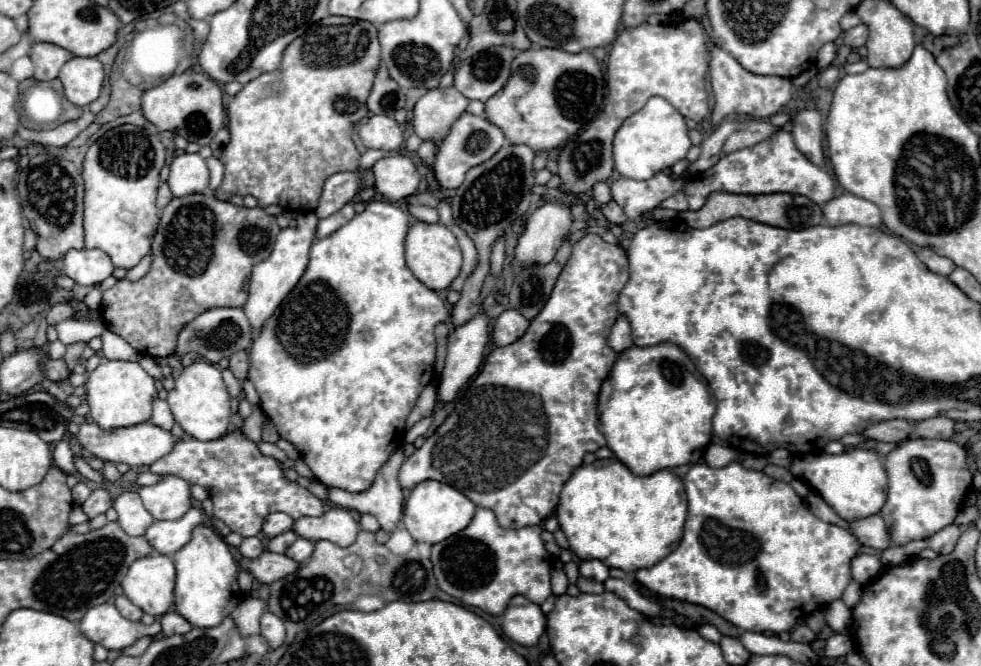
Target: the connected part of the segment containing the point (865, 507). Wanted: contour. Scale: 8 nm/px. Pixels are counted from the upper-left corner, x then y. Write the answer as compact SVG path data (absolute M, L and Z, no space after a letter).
M848 447L840 455L804 455L790 463L790 473L804 479L846 521L874 515L886 501L886 471L874 449Z

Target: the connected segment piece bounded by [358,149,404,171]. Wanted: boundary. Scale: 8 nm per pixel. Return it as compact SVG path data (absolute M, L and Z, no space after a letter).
M368 149L364 155L362 155L362 159L360 159L360 167L358 167L358 171L364 171L364 169L370 169L370 167L374 167L374 163L376 161L380 161L382 157L388 157L388 155L400 155L400 153L404 153L404 151L374 151L374 149Z

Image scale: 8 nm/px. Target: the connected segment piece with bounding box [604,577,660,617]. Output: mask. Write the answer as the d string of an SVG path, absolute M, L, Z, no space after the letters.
M610 577L610 579L604 583L604 587L606 587L608 591L616 593L616 595L618 595L620 599L624 599L632 609L644 613L646 617L656 617L656 615L660 613L660 605L658 605L658 603L652 603L652 601L648 601L646 597L642 597L642 595L636 591L636 587L634 587L632 583L624 581L624 579L612 579L612 577Z

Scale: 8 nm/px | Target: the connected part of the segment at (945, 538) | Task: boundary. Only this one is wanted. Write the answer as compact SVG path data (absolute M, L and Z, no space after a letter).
M948 525L948 527L940 529L936 535L928 537L928 539L914 541L912 551L914 553L920 553L922 549L928 547L928 549L940 553L940 555L946 555L946 553L950 553L956 547L956 541L958 541L960 535L962 535L962 527L960 525Z

